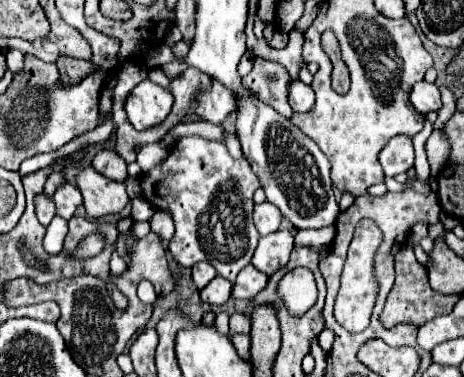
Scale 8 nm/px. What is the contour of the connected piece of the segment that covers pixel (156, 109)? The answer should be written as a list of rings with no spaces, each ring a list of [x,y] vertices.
[[[146,78],[130,92],[124,108],[128,114],[128,122],[136,130],[148,130],[166,120],[172,110],[172,104],[172,94]]]

